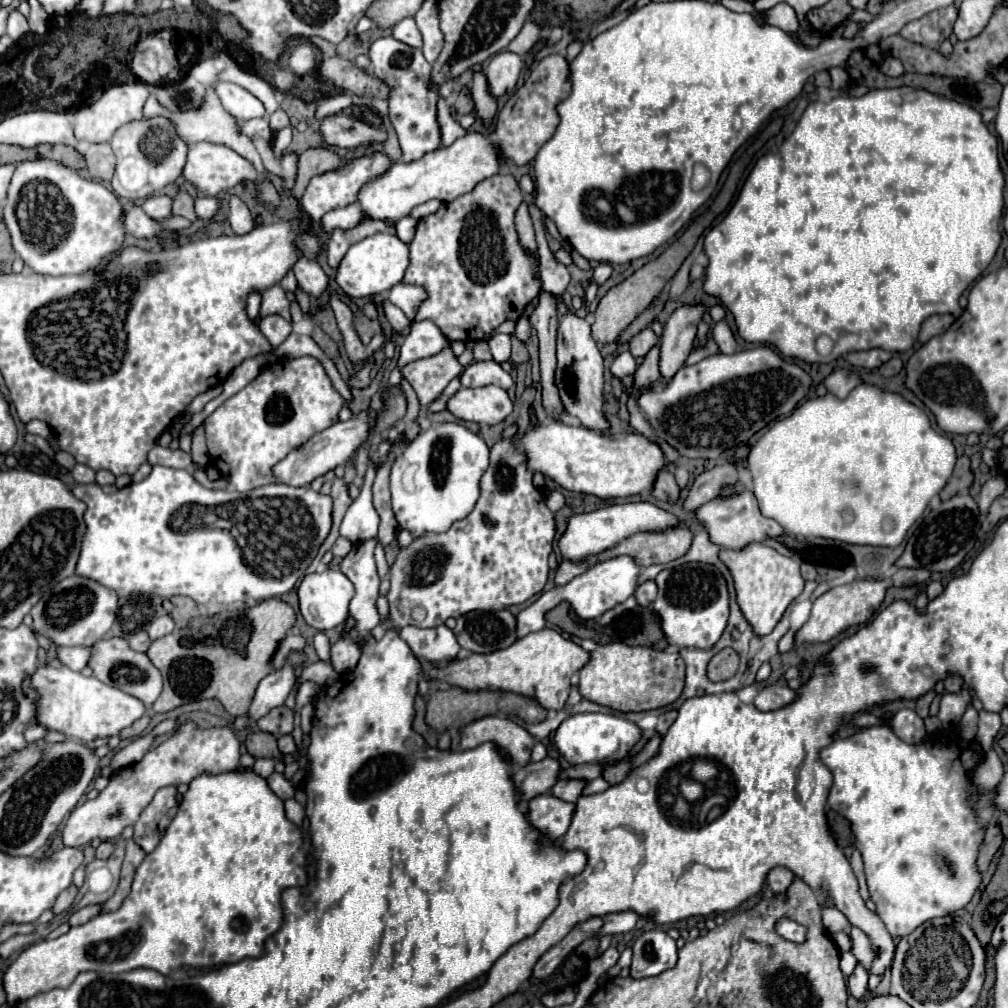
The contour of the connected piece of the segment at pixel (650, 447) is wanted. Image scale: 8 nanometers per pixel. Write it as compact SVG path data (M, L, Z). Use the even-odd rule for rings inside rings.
M558 420L530 426L520 436L520 446L526 454L530 472L540 472L566 490L592 494L598 498L626 498L652 490L656 472L664 468L666 462L658 444L650 442L642 434L614 438L582 426L568 426Z

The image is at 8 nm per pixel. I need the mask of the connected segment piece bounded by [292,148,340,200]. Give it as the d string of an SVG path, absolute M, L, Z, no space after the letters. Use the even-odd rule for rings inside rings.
M328 148L306 150L298 158L298 174L296 174L296 180L294 180L292 196L296 200L300 200L302 194L304 194L304 188L308 186L308 180L312 176L318 176L318 174L324 174L324 172L332 172L332 168L338 168L338 166L340 166L340 158Z

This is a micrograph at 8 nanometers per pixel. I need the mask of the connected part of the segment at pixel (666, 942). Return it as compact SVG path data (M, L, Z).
M650 930L640 934L632 946L632 978L658 976L660 972L672 968L678 960L676 942L664 930Z

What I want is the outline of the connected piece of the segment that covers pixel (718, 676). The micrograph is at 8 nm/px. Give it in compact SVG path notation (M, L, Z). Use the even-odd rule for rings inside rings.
M724 648L710 660L708 678L714 682L728 680L738 672L738 664L740 664L740 656L732 648Z

